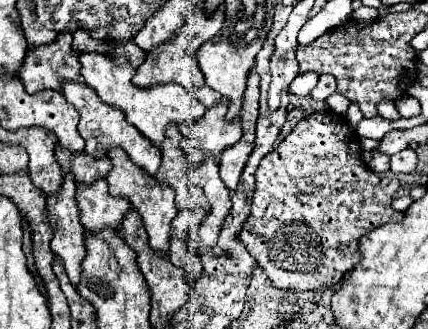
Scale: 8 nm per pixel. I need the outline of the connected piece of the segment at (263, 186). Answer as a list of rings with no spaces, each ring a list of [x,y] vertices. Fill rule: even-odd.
[[[330,109],[316,111],[302,119],[294,131],[260,161],[256,171],[252,211],[242,227],[240,239],[278,289],[306,293],[336,287],[356,265],[356,259],[360,259],[356,251],[360,237],[376,227],[398,223],[402,219],[402,213],[394,211],[390,205],[400,187],[398,177],[388,173],[388,177],[382,179],[364,165],[358,135],[352,133],[348,123],[342,119],[344,117]]]

